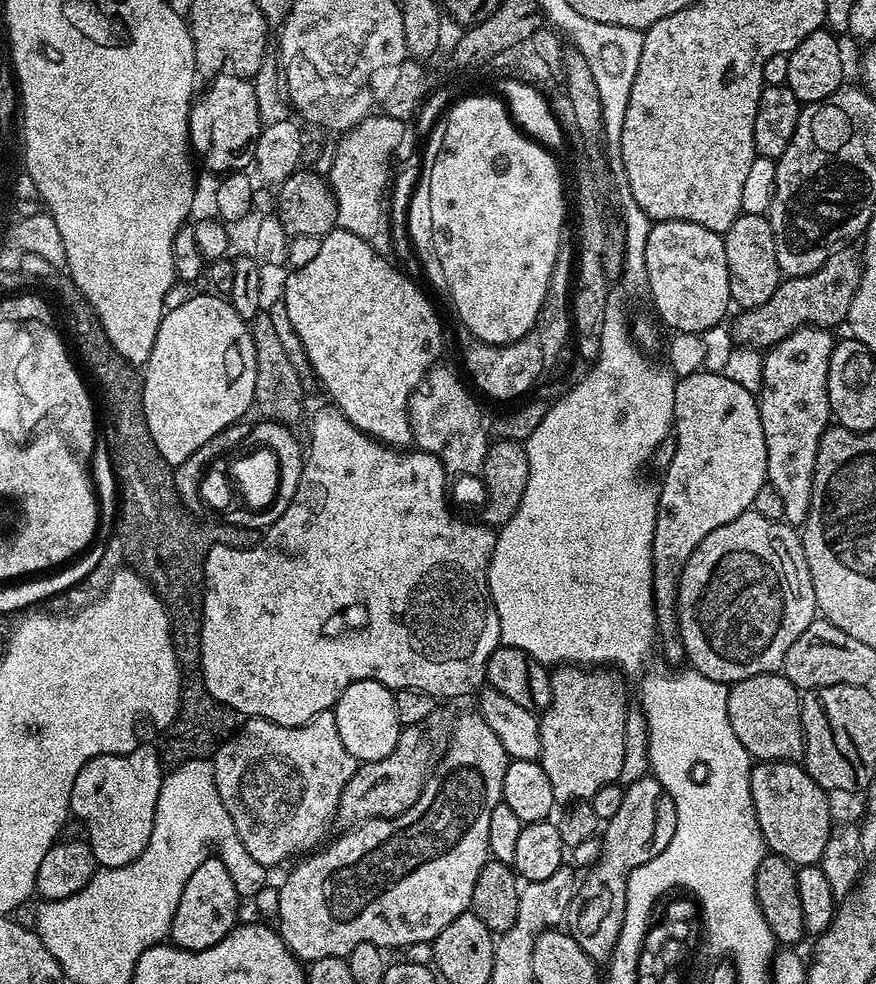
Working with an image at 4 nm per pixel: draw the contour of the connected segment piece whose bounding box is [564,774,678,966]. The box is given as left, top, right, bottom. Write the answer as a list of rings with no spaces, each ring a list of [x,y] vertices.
[[[645,774],[641,780],[624,788],[618,814],[614,814],[614,818],[603,825],[604,840],[599,841],[600,854],[584,872],[586,874],[579,881],[568,913],[564,916],[566,930],[596,965],[607,965],[612,959],[612,951],[618,942],[618,934],[622,932],[626,914],[626,886],[630,874],[670,846],[670,838],[674,838],[677,826],[678,814],[674,802],[655,776]]]

